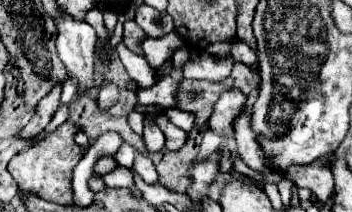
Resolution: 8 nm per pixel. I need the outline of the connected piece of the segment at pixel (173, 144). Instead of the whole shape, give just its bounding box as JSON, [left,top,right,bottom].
[156,115,188,151]

